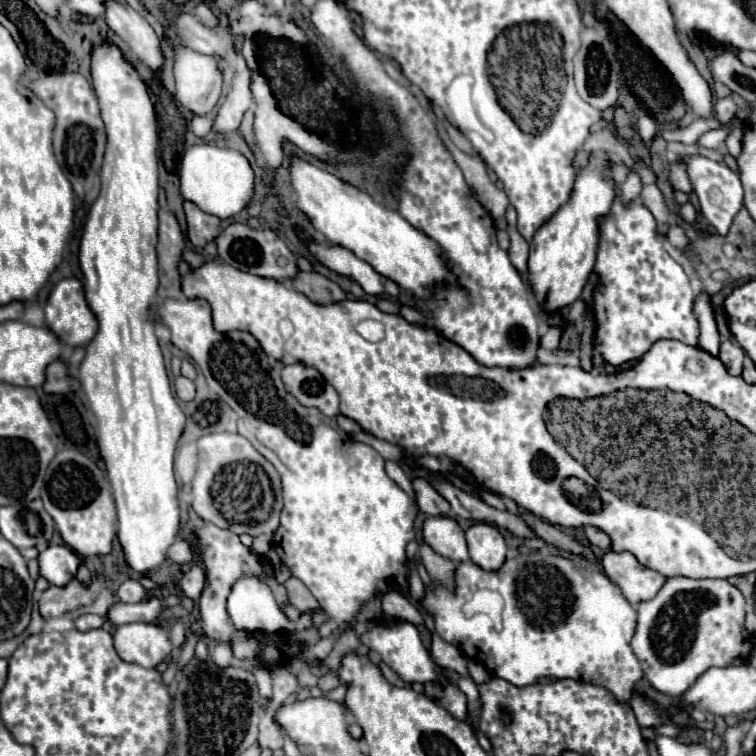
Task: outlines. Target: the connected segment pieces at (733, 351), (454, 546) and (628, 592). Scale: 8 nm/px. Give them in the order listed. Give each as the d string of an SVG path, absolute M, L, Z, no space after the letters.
M726 340L720 344L720 354L718 358L724 362L726 370L732 374L732 376L740 376L742 374L742 362L744 362L744 350L732 342L732 340Z
M448 516L428 518L422 526L422 538L424 538L424 544L428 544L436 554L456 564L470 560L464 532L454 518L448 518Z
M608 552L602 558L606 576L622 590L630 604L640 604L658 594L666 578L656 570L642 566L630 552Z

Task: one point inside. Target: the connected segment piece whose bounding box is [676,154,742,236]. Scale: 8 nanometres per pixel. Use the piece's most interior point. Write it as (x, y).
(720, 191)

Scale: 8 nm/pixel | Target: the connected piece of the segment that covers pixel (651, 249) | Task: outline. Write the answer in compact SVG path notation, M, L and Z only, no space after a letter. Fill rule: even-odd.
M616 186L616 198L610 214L598 220L598 256L594 272L598 284L594 288L594 350L602 354L612 366L622 366L632 360L640 360L650 346L662 338L680 340L684 344L698 344L698 320L694 318L694 294L684 268L664 250L664 236L656 230L656 220L652 212L638 202L624 202L620 198L620 188Z

